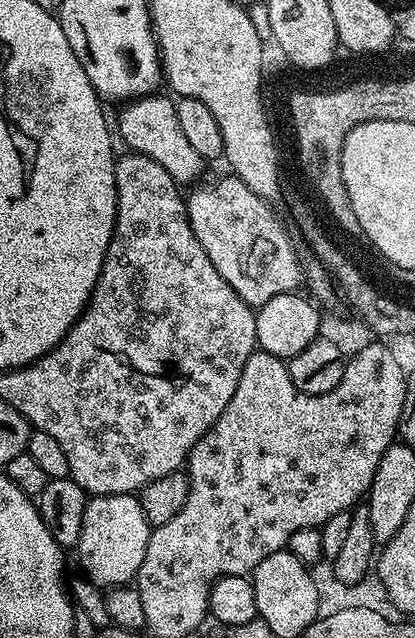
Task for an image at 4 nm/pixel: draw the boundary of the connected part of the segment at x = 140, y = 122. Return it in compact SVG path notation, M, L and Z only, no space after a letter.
M156 92L135 96L123 104L128 104L128 106L120 105L118 107L118 109L120 108L118 137L119 134L123 137L128 151L144 154L157 160L157 164L161 164L161 168L165 168L165 172L169 172L169 176L173 176L175 182L198 183L204 177L202 174L205 160L201 156L197 156L197 152L189 145L189 140L185 140L185 135L181 133L181 124L177 120L177 108L175 107L176 99L171 96L162 98L161 95L162 93Z

